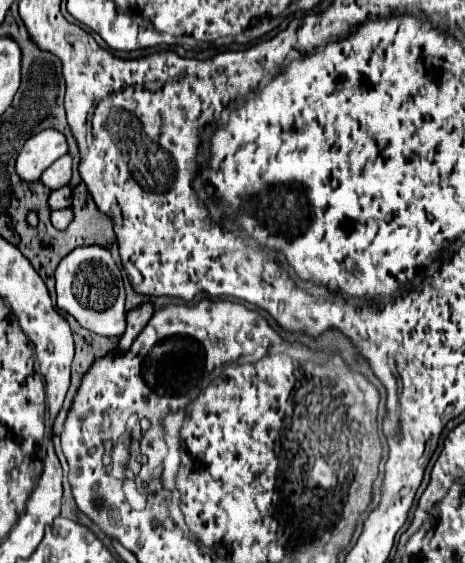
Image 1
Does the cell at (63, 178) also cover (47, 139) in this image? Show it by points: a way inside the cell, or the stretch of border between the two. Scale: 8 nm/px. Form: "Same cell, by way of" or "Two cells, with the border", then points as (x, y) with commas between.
Two cells, with the border (39, 181), (40, 176), (42, 176), (48, 166), (51, 166), (58, 158), (68, 153)

